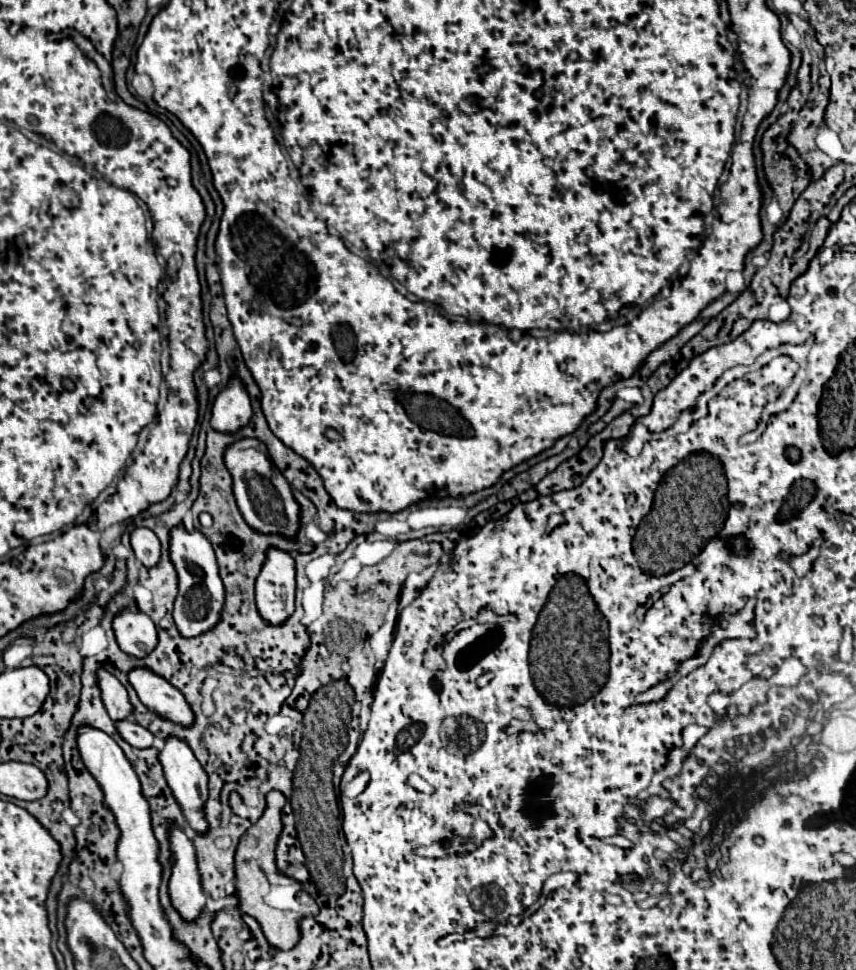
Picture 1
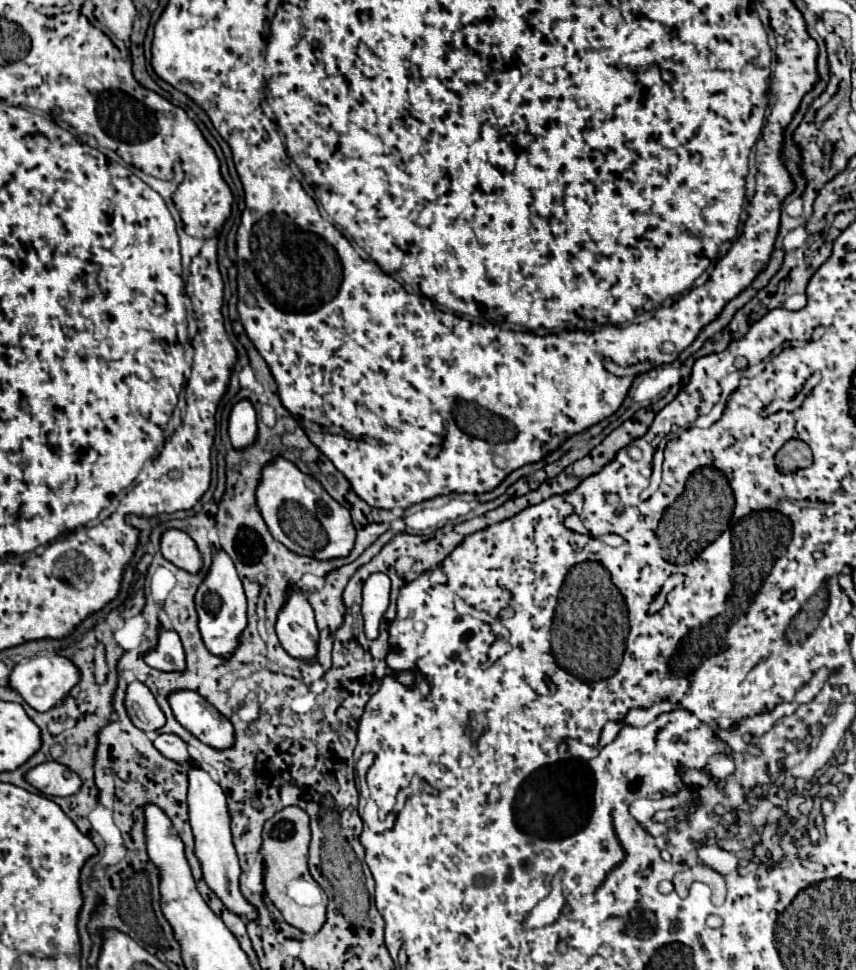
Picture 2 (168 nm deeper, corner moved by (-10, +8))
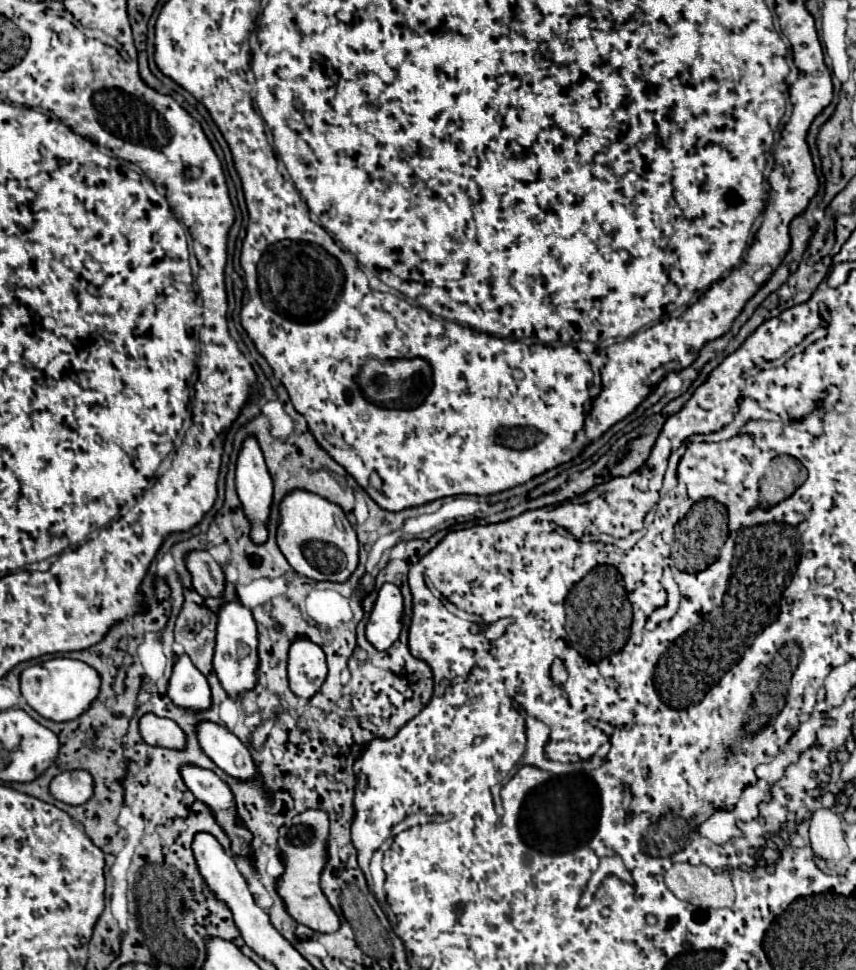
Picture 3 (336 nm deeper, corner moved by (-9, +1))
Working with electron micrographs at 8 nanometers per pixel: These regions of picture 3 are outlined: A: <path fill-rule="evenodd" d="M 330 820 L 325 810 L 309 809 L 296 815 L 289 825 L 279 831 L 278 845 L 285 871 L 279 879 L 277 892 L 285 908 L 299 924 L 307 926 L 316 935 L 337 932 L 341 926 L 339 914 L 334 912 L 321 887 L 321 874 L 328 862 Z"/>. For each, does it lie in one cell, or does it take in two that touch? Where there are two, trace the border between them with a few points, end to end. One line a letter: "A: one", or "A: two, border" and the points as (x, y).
A: one

